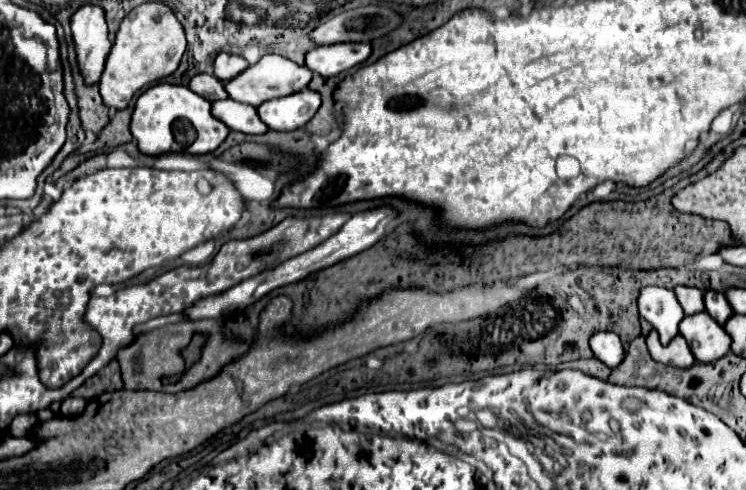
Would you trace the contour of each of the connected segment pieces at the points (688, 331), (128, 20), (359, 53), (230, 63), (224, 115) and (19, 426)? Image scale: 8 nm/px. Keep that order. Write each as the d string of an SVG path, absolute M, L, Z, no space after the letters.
M706 311L686 315L684 321L680 321L680 335L686 337L696 361L710 363L726 355L730 349L730 335L724 331L722 325L716 325L712 317L708 317Z
M144 3L132 9L120 23L112 51L106 59L104 73L100 77L100 95L104 105L114 109L126 109L128 101L138 89L148 83L160 81L174 73L186 51L184 29L176 15L162 3Z
M360 43L320 45L306 55L306 67L314 73L320 73L322 77L332 77L364 63L370 57L370 53L372 47Z
M220 53L214 61L214 75L226 83L236 75L240 75L246 67L248 67L248 61L244 57L232 55L232 53Z
M232 99L216 101L212 103L212 115L226 123L232 131L240 131L246 135L262 135L268 131L268 125L264 125L252 105L236 103Z
M34 413L18 415L18 417L12 421L12 437L26 437L36 423L38 423L38 421L36 421L36 415L34 415Z

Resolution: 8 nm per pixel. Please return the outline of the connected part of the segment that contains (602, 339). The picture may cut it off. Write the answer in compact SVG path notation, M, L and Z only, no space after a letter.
M612 331L594 333L590 337L590 349L608 367L616 367L624 359L624 347L620 343L620 337L616 333L612 333Z

